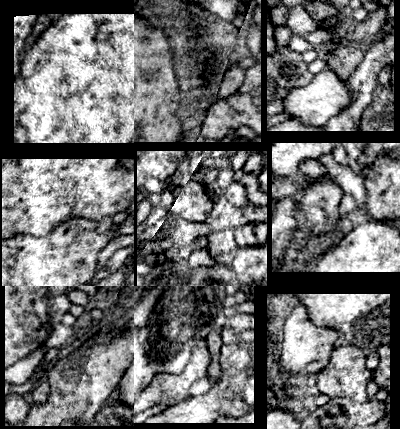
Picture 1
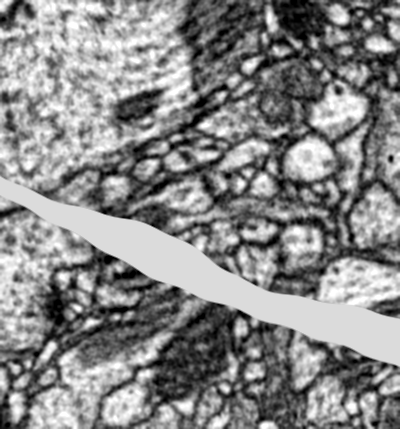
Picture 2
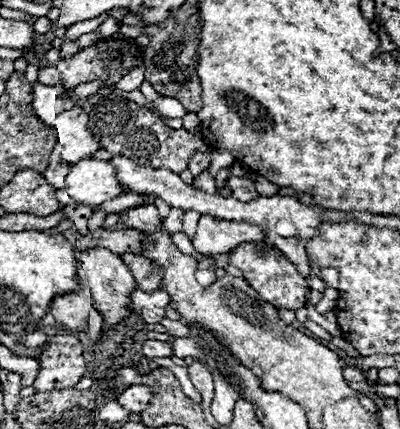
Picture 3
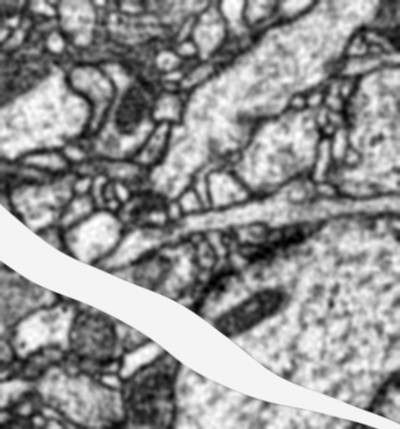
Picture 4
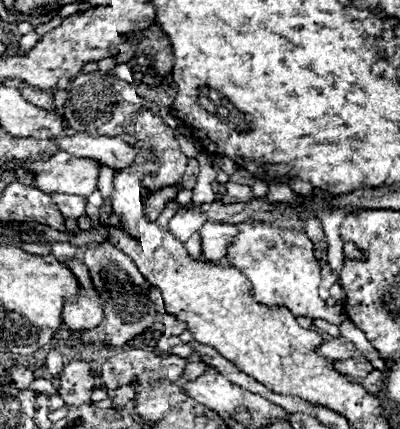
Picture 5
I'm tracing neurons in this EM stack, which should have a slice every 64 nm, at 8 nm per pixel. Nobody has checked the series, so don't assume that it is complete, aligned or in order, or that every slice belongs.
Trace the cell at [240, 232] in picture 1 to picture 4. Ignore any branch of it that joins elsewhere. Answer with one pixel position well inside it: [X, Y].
[155, 146]

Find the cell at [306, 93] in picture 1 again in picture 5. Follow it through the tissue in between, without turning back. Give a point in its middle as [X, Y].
[13, 113]

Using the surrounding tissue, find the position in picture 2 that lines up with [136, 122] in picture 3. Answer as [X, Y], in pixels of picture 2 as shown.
[278, 89]

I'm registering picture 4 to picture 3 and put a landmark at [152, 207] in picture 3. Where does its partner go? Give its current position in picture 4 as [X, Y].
[164, 210]

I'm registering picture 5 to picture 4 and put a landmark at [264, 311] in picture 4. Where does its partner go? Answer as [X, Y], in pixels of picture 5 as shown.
[246, 115]

